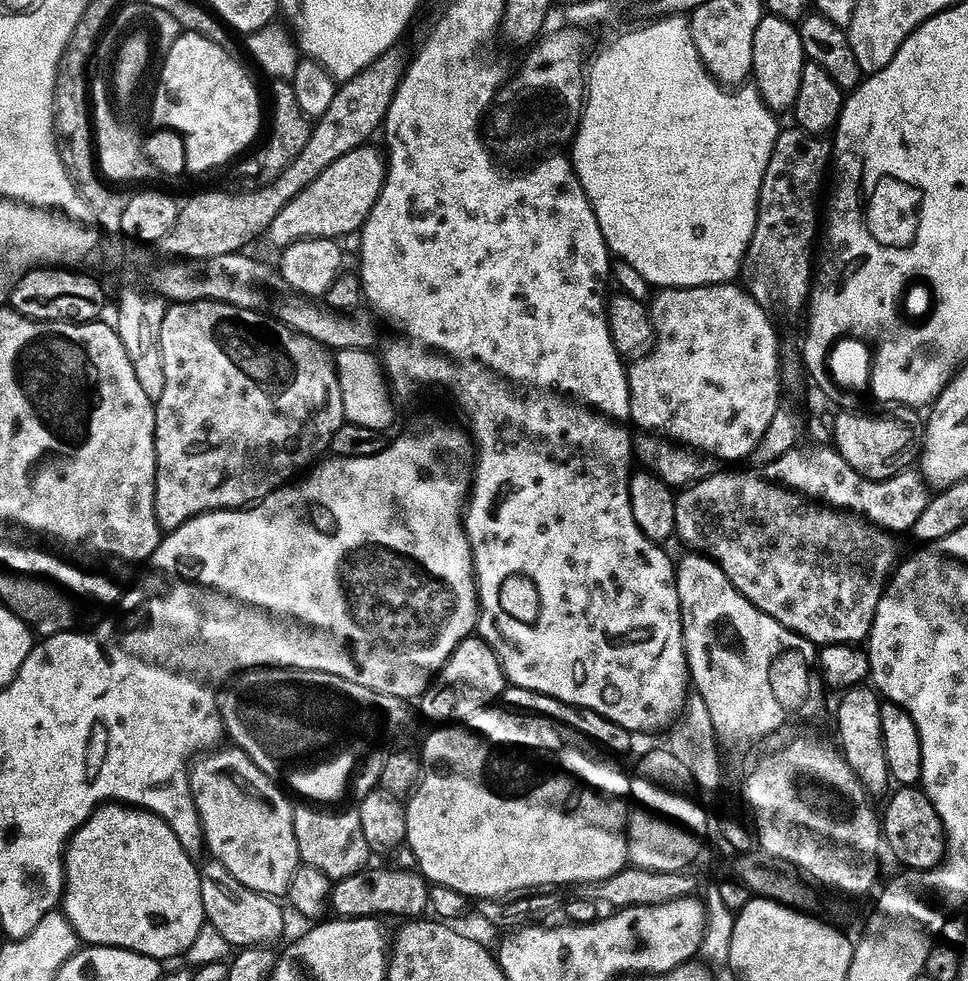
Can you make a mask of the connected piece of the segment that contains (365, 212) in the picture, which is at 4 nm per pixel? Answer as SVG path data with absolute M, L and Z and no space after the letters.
M373 146L356 148L350 154L338 158L298 198L294 198L274 218L270 229L272 244L276 250L283 250L299 240L335 240L340 236L355 237L368 221L378 198L384 189L384 179L388 177L388 165L383 151Z

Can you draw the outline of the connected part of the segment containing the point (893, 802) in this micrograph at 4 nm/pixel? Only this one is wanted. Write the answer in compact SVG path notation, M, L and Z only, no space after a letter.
M900 786L895 790L896 793L893 791L887 797L888 805L882 808L882 836L887 851L889 848L898 863L914 872L939 868L948 850L948 837L944 835L944 823L938 810L934 810L930 798L919 787Z

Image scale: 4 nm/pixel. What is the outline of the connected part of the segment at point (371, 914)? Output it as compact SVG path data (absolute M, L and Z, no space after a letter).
M365 870L354 874L345 880L335 881L330 908L337 917L346 920L366 920L369 918L385 918L384 916L408 916L404 918L420 918L424 912L424 907L428 904L428 891L430 885L419 871L416 870L395 870L396 872L372 872Z

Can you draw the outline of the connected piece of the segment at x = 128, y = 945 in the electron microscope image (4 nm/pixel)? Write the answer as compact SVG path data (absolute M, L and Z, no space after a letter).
M115 802L103 805L68 841L64 853L63 916L79 939L93 948L124 948L161 962L183 957L206 923L201 869L196 863L162 817Z

